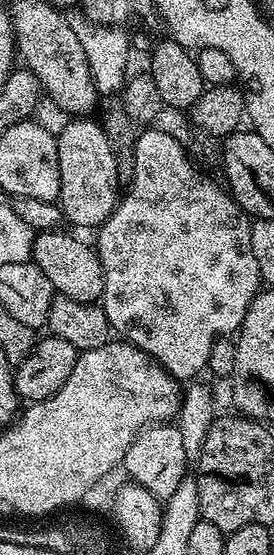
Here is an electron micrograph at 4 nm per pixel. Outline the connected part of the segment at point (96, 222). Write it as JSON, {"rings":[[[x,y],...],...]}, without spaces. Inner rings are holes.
{"rings":[[[75,117],[57,131],[57,165],[61,165],[58,204],[68,224],[97,229],[121,198],[119,159],[107,131],[91,117]]]}

